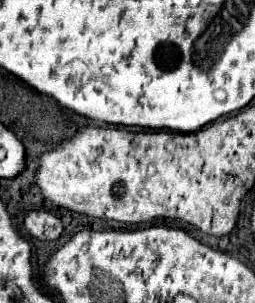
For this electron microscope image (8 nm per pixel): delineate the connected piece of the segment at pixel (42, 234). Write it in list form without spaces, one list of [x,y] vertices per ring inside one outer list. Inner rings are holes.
[[[44,209],[28,211],[24,215],[24,227],[32,237],[40,241],[54,241],[62,235],[62,221],[54,213]]]

